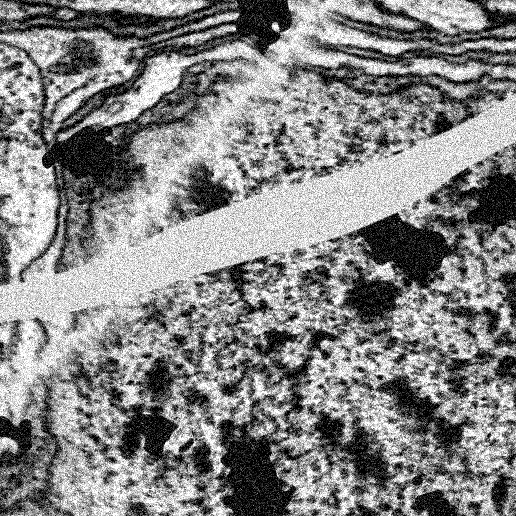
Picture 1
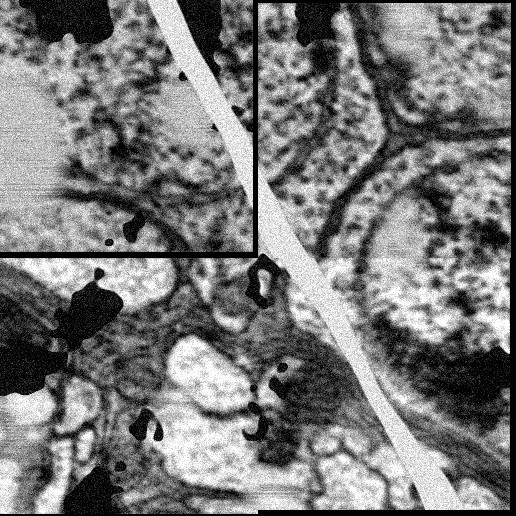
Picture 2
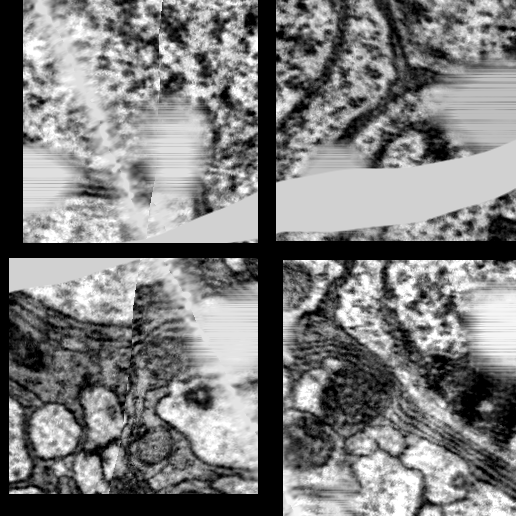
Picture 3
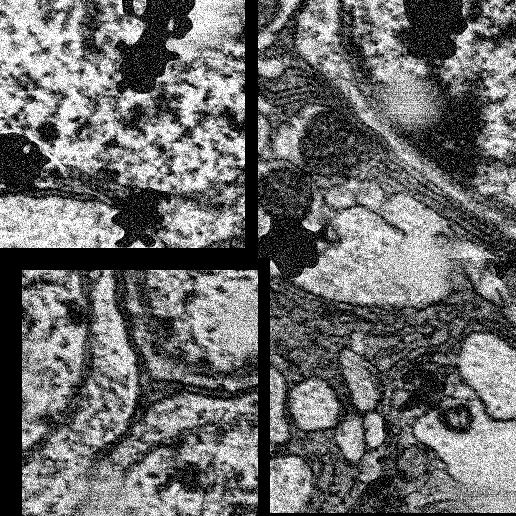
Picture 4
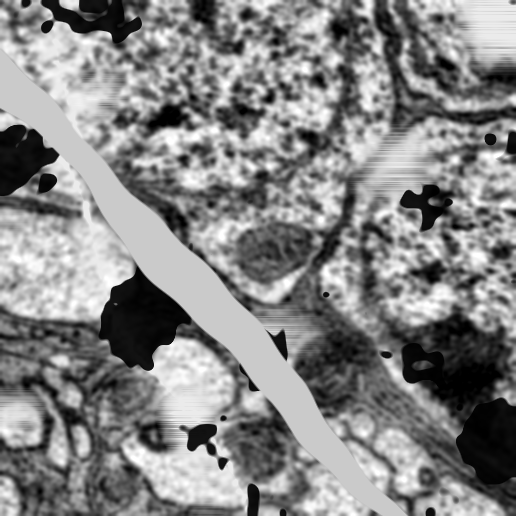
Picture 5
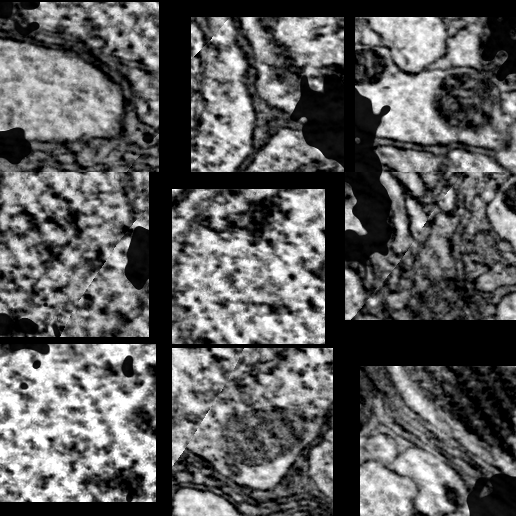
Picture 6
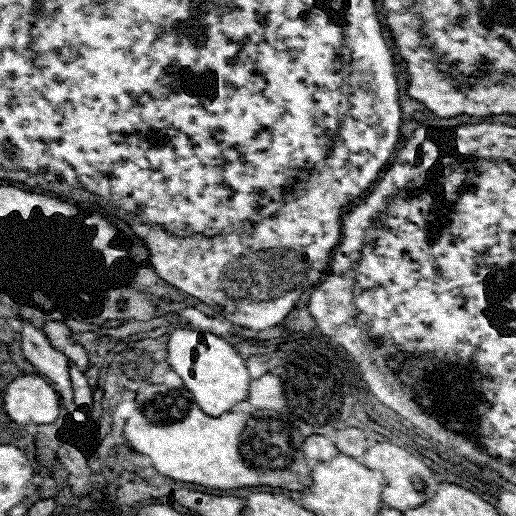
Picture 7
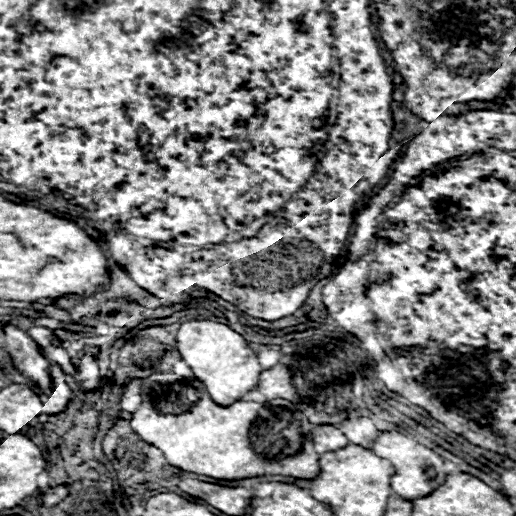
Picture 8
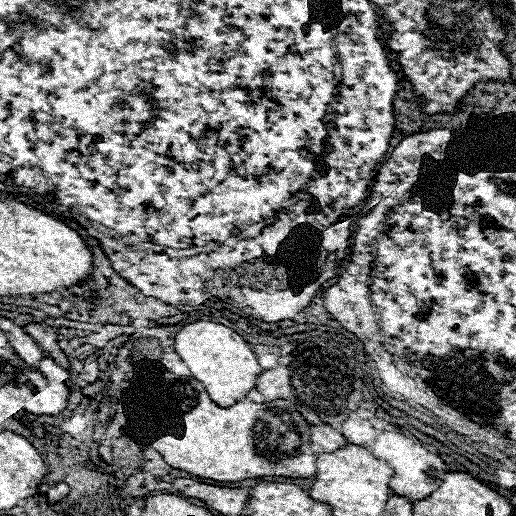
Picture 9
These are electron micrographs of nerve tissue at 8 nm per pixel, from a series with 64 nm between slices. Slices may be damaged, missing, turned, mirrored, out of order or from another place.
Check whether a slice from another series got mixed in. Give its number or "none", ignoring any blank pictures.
1

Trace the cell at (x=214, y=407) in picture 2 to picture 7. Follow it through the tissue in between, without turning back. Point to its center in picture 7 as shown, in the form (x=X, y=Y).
(x=210, y=368)

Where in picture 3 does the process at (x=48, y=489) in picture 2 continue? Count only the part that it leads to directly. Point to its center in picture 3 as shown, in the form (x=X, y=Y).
(x=88, y=468)

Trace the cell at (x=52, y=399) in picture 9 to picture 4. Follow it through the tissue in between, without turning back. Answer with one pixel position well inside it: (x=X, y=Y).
(x=315, y=406)

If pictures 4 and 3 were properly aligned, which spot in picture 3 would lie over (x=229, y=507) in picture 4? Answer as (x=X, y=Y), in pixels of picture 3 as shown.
(x=502, y=231)

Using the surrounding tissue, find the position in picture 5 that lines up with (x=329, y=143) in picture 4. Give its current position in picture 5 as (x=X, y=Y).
(x=327, y=372)

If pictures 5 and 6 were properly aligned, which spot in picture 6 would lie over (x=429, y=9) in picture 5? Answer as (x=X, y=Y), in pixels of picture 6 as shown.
(x=284, y=27)

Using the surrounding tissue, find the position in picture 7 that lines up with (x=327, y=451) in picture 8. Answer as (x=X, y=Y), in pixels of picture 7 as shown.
(x=315, y=461)

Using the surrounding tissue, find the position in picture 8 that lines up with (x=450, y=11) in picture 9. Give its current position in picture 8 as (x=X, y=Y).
(x=451, y=12)

